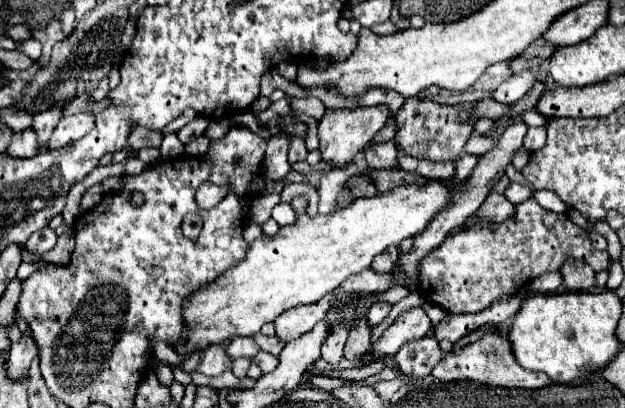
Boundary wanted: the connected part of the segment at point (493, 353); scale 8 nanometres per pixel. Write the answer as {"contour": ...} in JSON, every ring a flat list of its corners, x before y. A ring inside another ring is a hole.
{"contour":[[499,329,489,331,487,335,483,335,481,339,477,339,475,343,469,343,465,347,453,349,449,353,445,353,445,357,433,367,431,375,439,381,457,381,457,379,471,379,471,381,479,381,483,385,493,385,493,387,517,387,517,389,539,389,539,387,547,387,551,385,549,377,545,373,531,373,525,371,515,355,513,355,513,345,509,343,509,329,507,335]]}

